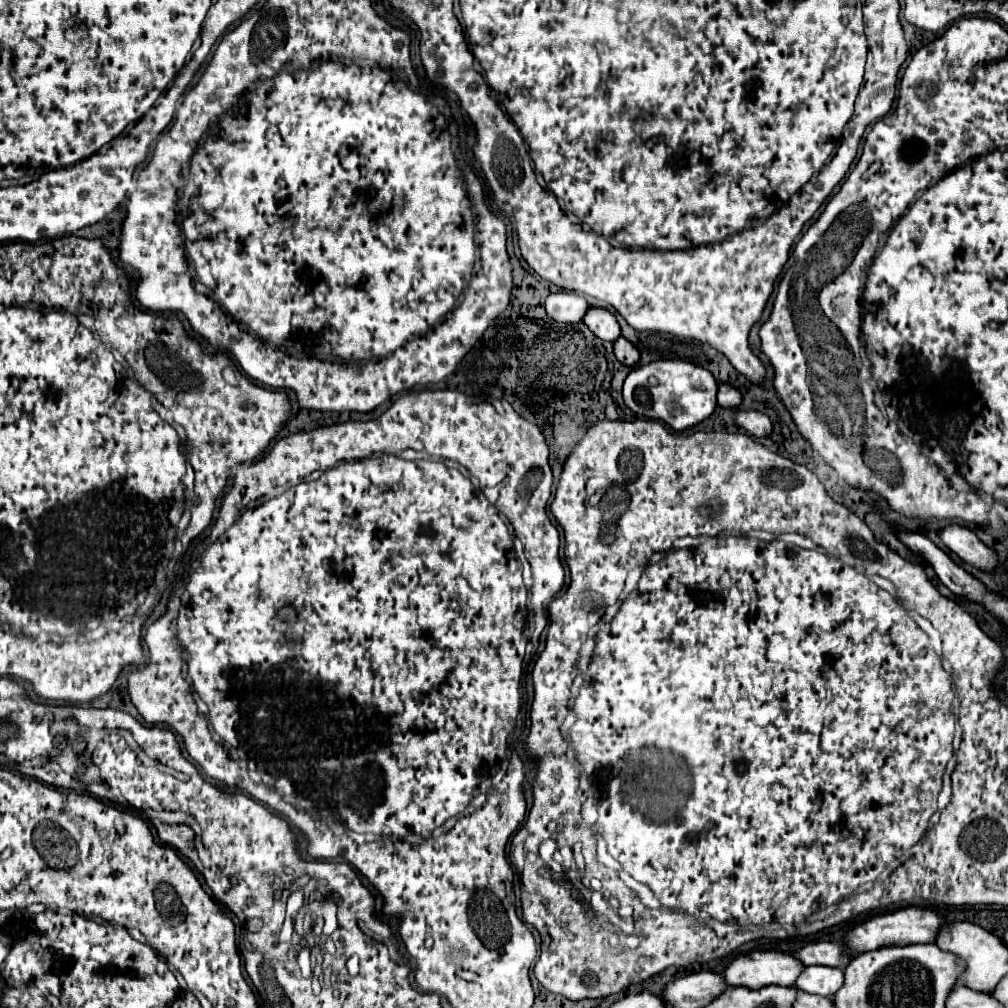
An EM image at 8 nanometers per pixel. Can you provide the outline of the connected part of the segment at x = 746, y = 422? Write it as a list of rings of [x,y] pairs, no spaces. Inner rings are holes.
[[[738,410],[736,412],[736,422],[742,428],[746,428],[748,434],[752,434],[756,438],[764,438],[764,436],[772,434],[772,420],[762,412],[756,412],[756,410],[742,412],[742,410]]]

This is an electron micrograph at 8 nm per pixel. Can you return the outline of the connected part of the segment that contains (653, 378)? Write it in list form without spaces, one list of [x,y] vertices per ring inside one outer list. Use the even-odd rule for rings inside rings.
[[[656,360],[634,368],[624,382],[624,404],[638,416],[660,420],[676,432],[688,430],[716,410],[718,382],[702,368],[684,360]]]

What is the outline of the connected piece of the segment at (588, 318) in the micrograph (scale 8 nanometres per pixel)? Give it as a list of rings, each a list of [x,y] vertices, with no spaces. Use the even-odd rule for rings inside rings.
[[[590,308],[584,316],[584,324],[602,340],[616,342],[616,338],[620,338],[620,324],[614,314],[604,308]]]

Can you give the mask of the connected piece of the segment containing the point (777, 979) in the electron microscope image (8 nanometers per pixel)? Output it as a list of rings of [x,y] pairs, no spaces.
[[[754,950],[750,954],[738,956],[724,972],[730,986],[762,988],[770,984],[794,986],[798,974],[804,966],[794,958],[794,954],[784,954],[776,950]]]

